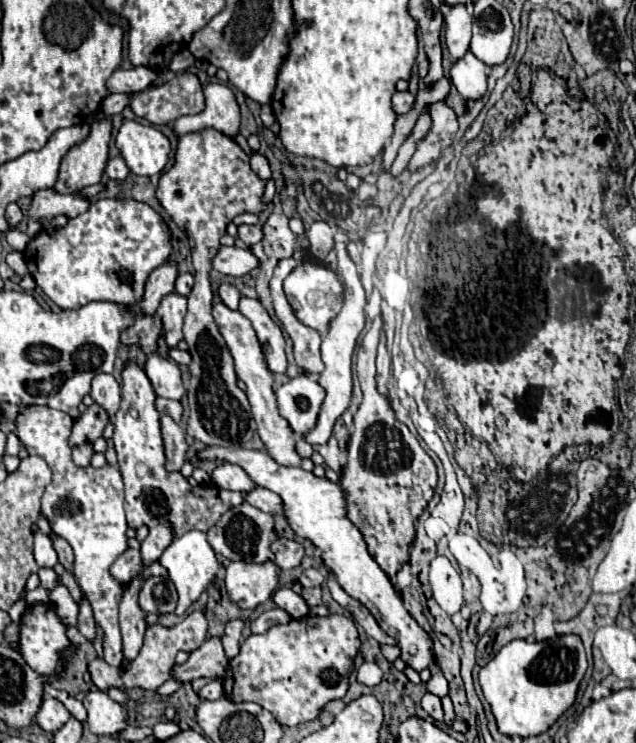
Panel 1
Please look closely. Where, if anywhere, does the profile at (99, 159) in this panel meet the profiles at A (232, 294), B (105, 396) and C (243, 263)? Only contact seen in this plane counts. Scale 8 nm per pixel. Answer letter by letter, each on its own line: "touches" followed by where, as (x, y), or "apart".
A: apart
B: apart
C: apart

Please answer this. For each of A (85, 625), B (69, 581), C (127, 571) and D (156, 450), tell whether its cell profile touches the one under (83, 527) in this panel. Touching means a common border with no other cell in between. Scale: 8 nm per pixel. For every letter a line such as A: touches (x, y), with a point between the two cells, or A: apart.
A: touches (92, 611)
B: touches (78, 583)
C: touches (112, 565)
D: touches (124, 495)

